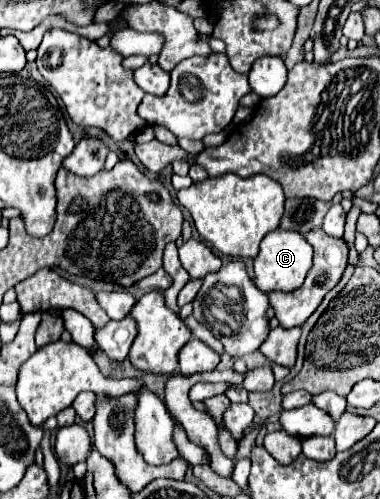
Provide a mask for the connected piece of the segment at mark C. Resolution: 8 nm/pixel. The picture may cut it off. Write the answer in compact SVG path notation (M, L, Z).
M273 230L269 232L263 242L261 242L261 252L255 258L255 286L269 294L275 290L281 292L293 292L301 288L309 268L311 268L311 258L313 258L313 248L311 244L299 234L299 232L287 232L287 230Z

